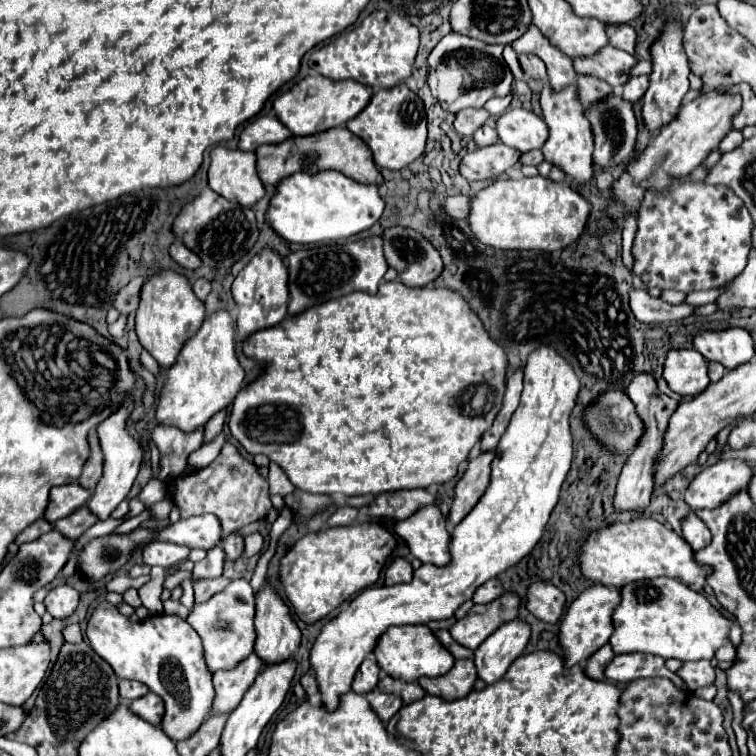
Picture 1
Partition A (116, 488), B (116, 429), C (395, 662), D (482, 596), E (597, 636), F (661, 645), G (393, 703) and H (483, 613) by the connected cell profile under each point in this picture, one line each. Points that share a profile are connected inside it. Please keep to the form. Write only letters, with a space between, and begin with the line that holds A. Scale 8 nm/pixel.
A B
C
D
E
F
G
H

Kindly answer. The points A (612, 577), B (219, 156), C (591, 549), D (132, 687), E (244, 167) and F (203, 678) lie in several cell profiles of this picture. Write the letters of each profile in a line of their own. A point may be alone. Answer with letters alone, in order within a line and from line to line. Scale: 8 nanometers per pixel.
A C
B E
D
F

